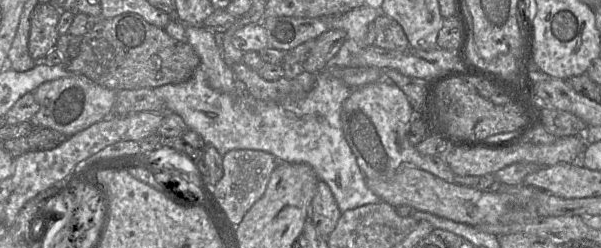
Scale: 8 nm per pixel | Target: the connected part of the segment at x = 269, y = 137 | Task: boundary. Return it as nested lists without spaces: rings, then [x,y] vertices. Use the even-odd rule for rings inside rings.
[[[200,66],[186,82],[167,84],[153,89],[156,95],[164,101],[166,111],[181,116],[189,129],[200,134],[206,145],[215,147],[222,157],[231,150],[260,150],[273,154],[280,162],[308,164],[318,179],[329,186],[342,213],[382,201],[367,187],[365,176],[343,134],[340,118],[342,104],[353,89],[341,79],[333,76],[327,69],[316,74],[314,87],[304,98],[284,105],[257,100],[241,84],[239,84],[237,96],[216,91],[209,86]]]

